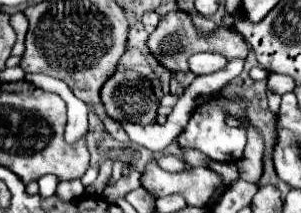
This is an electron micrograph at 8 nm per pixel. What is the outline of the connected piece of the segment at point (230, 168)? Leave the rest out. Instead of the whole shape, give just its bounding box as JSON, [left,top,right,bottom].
[208,162,240,186]

